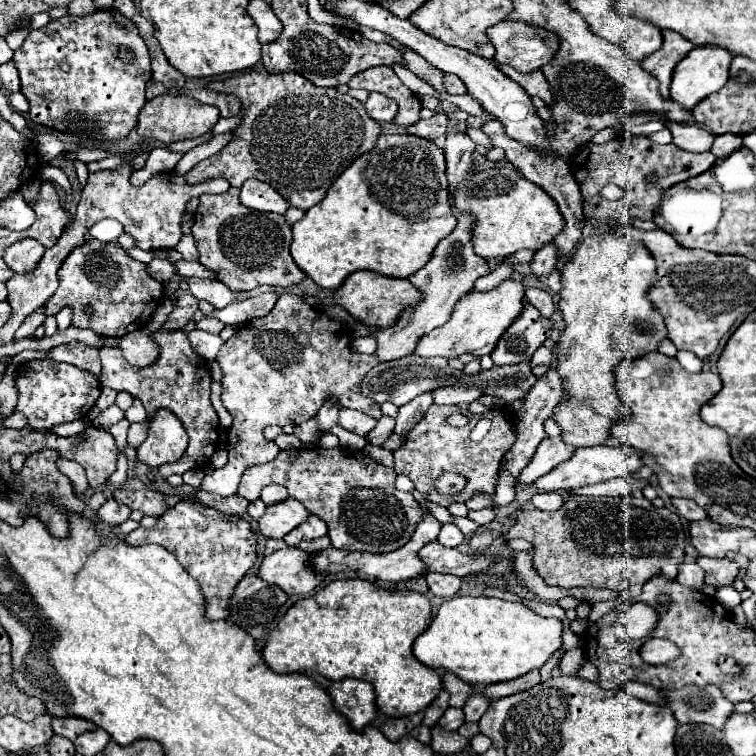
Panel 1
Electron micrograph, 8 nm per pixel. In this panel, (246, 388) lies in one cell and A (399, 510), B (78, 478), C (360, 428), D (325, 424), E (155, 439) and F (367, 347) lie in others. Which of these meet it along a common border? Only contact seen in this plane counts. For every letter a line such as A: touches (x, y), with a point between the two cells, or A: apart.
A: touches (255, 465)
B: apart
C: touches (360, 411)
D: touches (326, 400)
E: apart
F: touches (359, 352)

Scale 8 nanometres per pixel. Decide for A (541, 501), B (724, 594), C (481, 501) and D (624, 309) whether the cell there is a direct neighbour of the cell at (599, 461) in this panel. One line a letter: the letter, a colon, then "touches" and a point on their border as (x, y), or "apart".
A: touches (551, 491)
B: apart
C: apart
D: touches (592, 445)

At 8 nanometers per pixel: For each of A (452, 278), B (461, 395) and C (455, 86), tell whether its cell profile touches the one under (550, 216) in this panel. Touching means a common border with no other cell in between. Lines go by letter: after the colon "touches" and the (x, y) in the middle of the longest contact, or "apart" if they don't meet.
A: touches (471, 233)
B: apart
C: apart

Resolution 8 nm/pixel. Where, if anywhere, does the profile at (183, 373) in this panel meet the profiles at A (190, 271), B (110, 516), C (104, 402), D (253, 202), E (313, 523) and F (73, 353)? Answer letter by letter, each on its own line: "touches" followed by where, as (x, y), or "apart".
A: apart
B: apart
C: touches (110, 387)
D: apart
E: apart
F: touches (99, 362)

